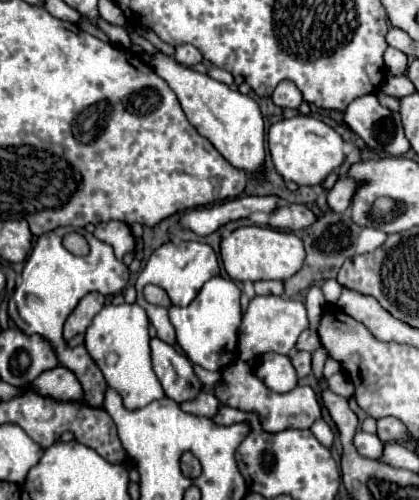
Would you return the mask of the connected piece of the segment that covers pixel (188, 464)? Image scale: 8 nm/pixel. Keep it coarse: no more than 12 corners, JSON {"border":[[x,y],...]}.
{"border":[[192,453],[180,457],[180,469],[186,477],[200,475],[200,461]]}

